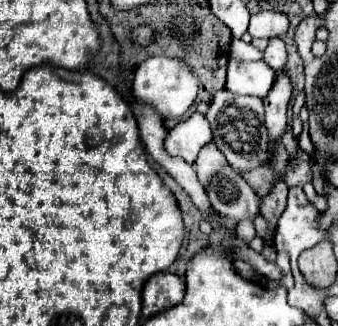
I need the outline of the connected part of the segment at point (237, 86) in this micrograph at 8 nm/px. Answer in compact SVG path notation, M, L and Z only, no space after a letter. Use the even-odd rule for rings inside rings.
M229 60L227 66L229 68L227 68L225 88L235 94L251 94L265 98L277 76L277 72L271 66L267 66L263 60L257 62Z

